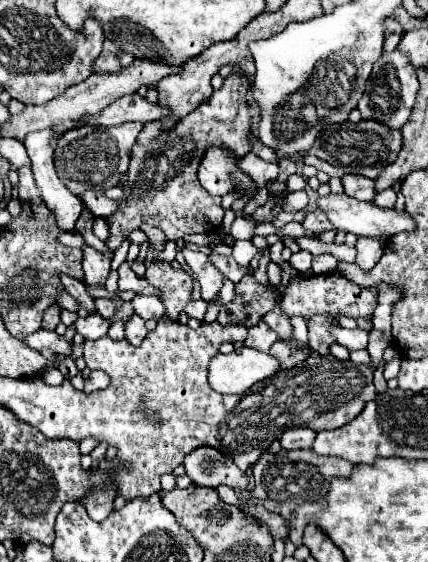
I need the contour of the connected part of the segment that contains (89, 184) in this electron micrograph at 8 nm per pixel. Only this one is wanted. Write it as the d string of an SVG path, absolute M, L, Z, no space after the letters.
M128 122L122 126L110 126L110 128L80 126L64 132L58 138L58 144L54 150L54 164L56 164L58 178L70 188L70 192L78 196L82 196L84 190L106 190L116 186L120 174L128 170L132 146L136 144L140 130L142 130L142 124Z

